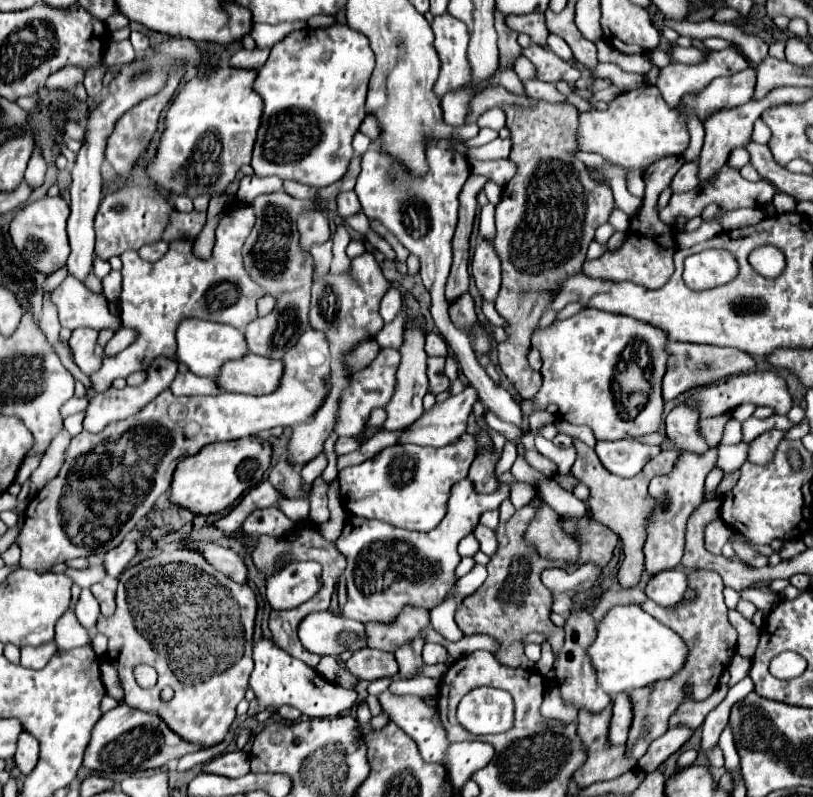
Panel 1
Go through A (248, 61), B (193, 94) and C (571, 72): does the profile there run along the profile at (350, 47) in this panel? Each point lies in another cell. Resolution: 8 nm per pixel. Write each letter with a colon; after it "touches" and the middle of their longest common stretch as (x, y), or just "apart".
A: touches (266, 59)
B: touches (260, 117)
C: apart

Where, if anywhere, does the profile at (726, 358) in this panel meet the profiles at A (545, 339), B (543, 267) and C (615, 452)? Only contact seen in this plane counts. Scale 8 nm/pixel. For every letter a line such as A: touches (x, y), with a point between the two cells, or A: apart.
A: touches (664, 373)
B: apart
C: apart

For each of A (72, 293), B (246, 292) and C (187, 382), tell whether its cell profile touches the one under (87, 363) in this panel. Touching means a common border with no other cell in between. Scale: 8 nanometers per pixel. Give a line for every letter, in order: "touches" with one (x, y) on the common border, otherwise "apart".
A: touches (86, 327)
B: touches (100, 366)
C: apart

